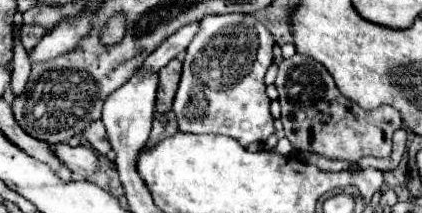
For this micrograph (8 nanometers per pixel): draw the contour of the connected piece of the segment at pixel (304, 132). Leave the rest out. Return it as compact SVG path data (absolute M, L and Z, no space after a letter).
M299 53L283 59L277 71L275 87L283 109L281 121L285 127L285 137L299 151L319 153L329 159L345 159L349 163L357 163L367 155L391 155L391 137L401 127L401 115L387 105L375 111L363 111L357 103L339 93L329 71L315 59Z

